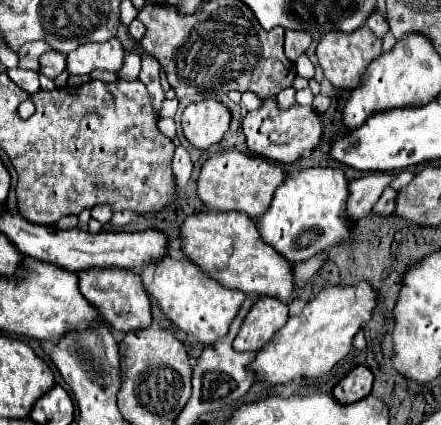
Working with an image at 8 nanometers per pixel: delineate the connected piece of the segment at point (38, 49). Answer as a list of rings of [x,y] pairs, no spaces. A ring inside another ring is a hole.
[[[33,41],[33,43],[25,43],[25,47],[21,47],[21,51],[17,51],[19,57],[19,67],[21,69],[31,69],[31,71],[39,71],[39,55],[49,51],[45,41]]]

